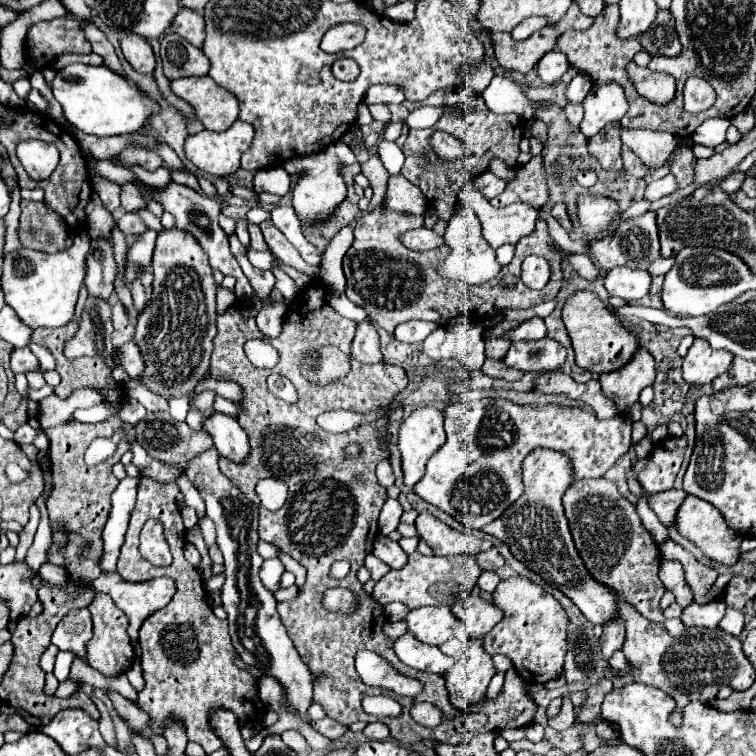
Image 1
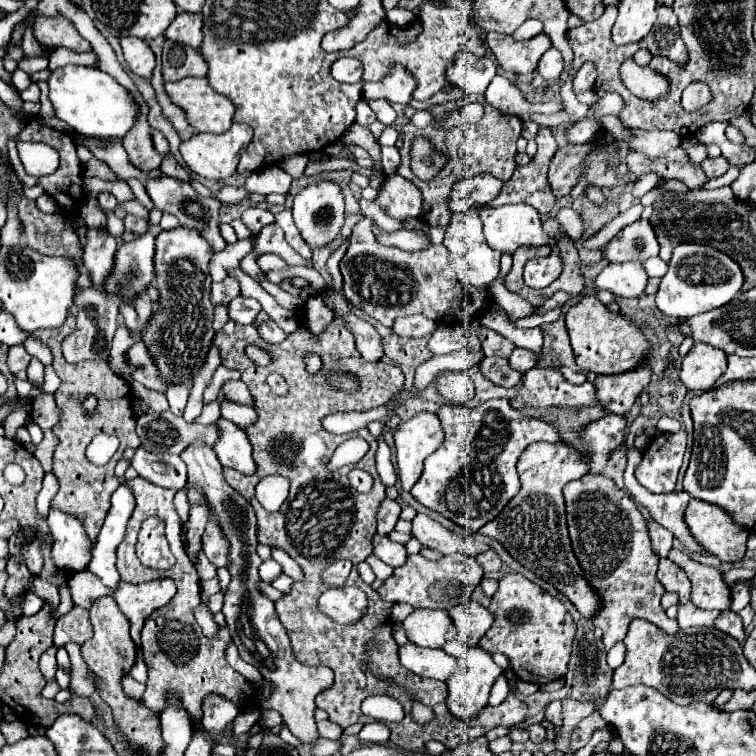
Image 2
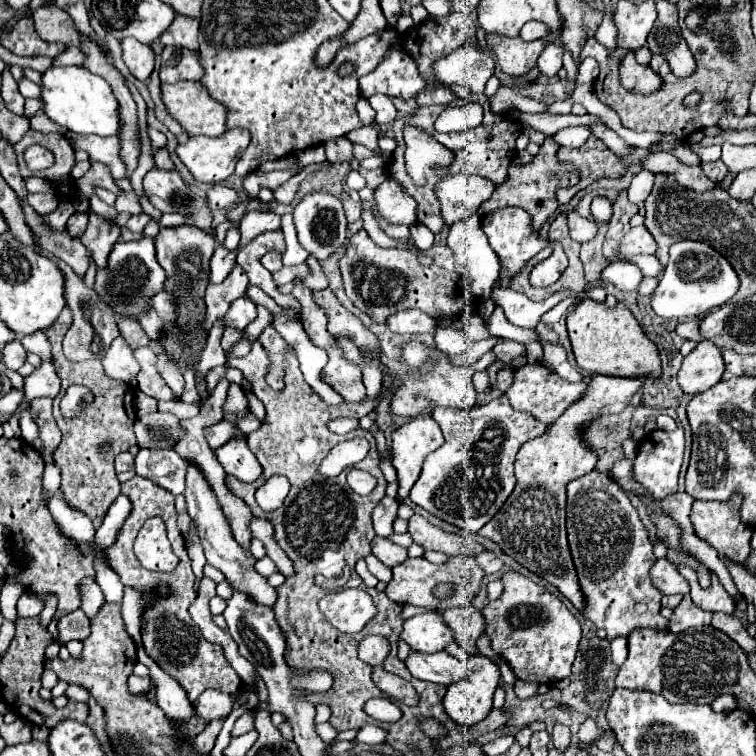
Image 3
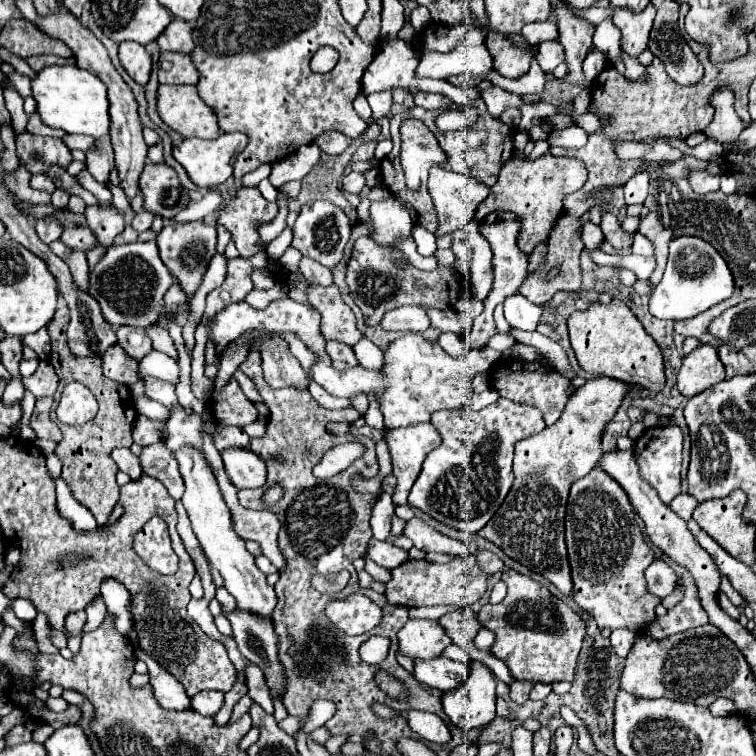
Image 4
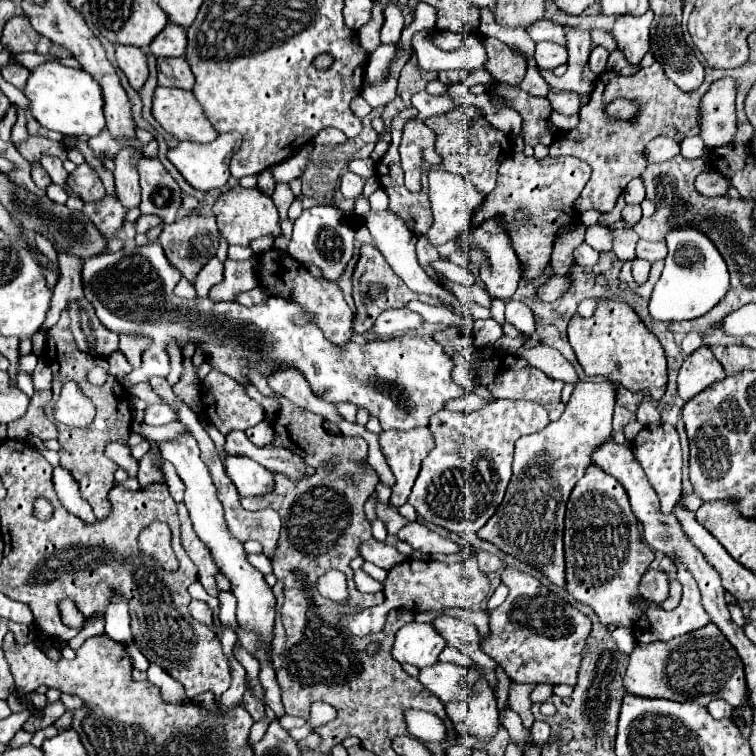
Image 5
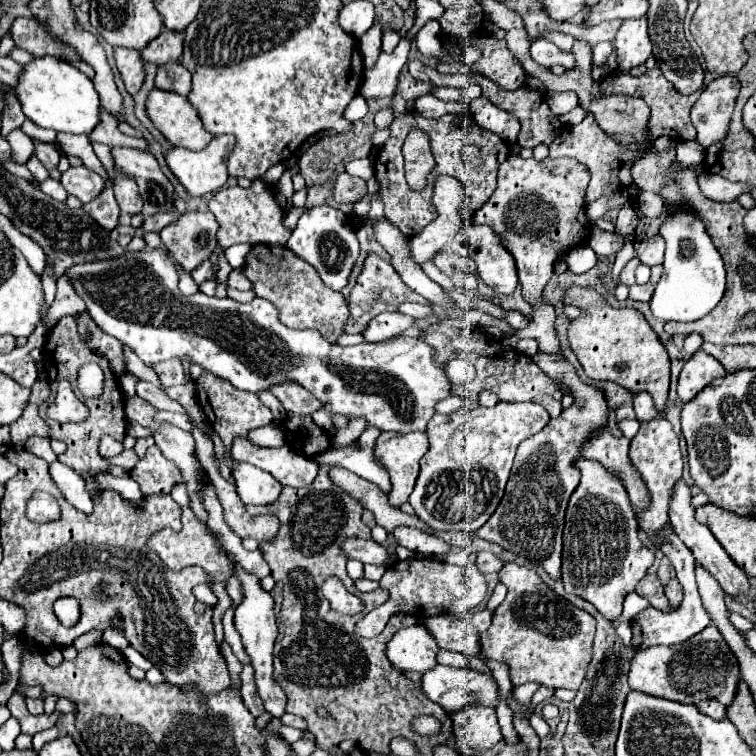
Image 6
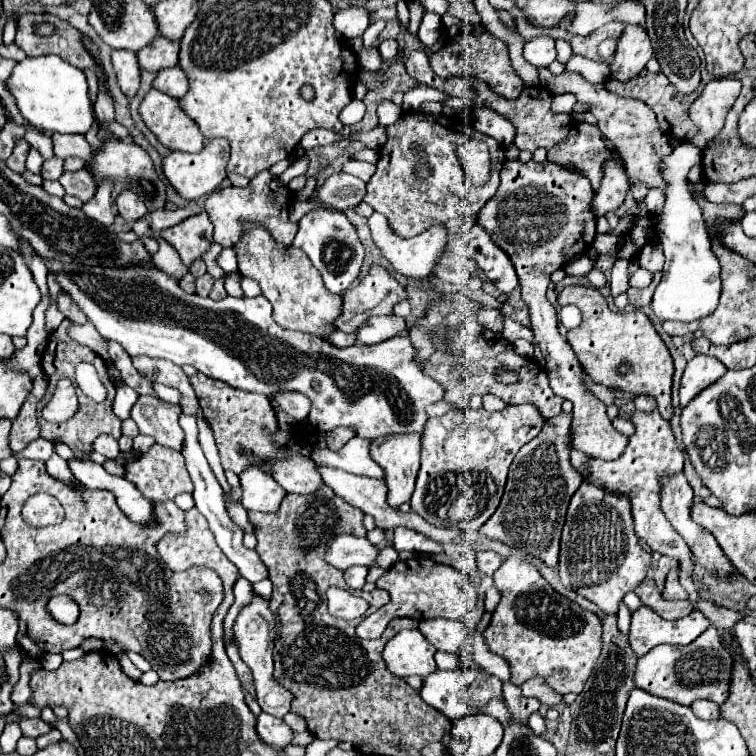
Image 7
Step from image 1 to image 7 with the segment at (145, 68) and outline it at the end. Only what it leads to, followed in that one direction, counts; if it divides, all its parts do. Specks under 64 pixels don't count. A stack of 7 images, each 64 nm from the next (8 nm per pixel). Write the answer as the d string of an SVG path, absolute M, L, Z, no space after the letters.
M114 50L112 64L118 78L118 86L126 98L132 98L140 86L140 66L134 52L128 50Z

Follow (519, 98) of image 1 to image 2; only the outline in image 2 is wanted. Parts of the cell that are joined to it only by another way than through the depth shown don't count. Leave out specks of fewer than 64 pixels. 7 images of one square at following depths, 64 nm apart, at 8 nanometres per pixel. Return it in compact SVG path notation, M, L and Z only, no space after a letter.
M494 76L492 82L486 88L486 102L496 108L502 114L512 114L512 116L524 116L524 114L555 114L565 109L563 103L544 102L544 104L534 104L528 102L522 92L504 76Z

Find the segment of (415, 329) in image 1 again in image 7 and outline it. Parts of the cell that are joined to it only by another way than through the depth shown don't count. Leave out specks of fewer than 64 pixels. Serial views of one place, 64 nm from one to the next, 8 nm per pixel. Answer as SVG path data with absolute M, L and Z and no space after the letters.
M372 316L356 332L356 344L378 344L406 330L406 320L398 316Z

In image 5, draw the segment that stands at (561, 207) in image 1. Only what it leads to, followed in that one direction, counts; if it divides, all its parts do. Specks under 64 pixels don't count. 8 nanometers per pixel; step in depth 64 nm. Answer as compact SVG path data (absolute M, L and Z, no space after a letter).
M602 224L588 226L586 228L586 244L598 252L612 252L612 232Z

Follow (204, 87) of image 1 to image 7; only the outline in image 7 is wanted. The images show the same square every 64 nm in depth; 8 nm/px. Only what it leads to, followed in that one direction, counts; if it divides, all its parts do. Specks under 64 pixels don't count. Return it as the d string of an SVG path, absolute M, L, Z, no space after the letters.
M150 90L140 102L140 118L146 128L170 150L178 152L200 152L204 146L204 136L196 122L190 120L178 106L176 98Z

